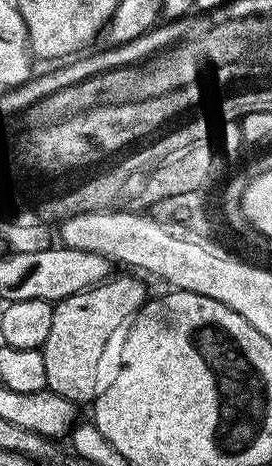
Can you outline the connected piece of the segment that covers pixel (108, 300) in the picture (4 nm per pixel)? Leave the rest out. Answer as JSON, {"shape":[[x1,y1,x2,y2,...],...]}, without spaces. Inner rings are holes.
{"shape":[[125,272,122,278,110,276,99,285,90,286,88,290,65,298,52,307,47,318,49,331,41,350,43,364,47,367,48,389,78,404,89,404,96,399,101,357,113,333,117,329,120,331,147,301,144,284,132,276,137,277,129,272]]}

